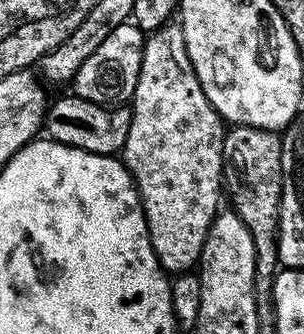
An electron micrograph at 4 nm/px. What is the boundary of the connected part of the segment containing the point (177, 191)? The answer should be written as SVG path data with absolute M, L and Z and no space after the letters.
M163 23L155 33L145 38L143 58L140 61L139 78L130 109L128 139L120 151L120 160L132 175L142 210L148 223L148 235L156 251L156 259L167 274L189 273L199 264L199 257L209 235L210 225L220 212L218 200L224 197L222 179L222 116L208 103L208 95L196 79L192 59L188 59L188 47L184 43L181 24Z

